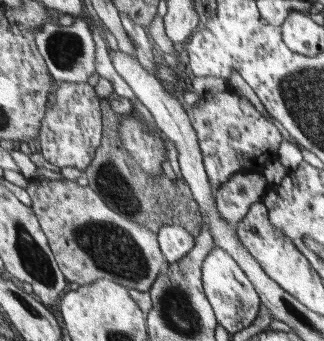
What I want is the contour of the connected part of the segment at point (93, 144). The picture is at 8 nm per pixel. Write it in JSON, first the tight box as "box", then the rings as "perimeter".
{"box":[37,81,104,172],"perimeter":[[[59,81],[59,86],[55,92],[56,103],[47,109],[37,141],[41,154],[51,165],[61,170],[73,167],[85,172],[95,159],[104,137],[102,104],[91,84]]]}

